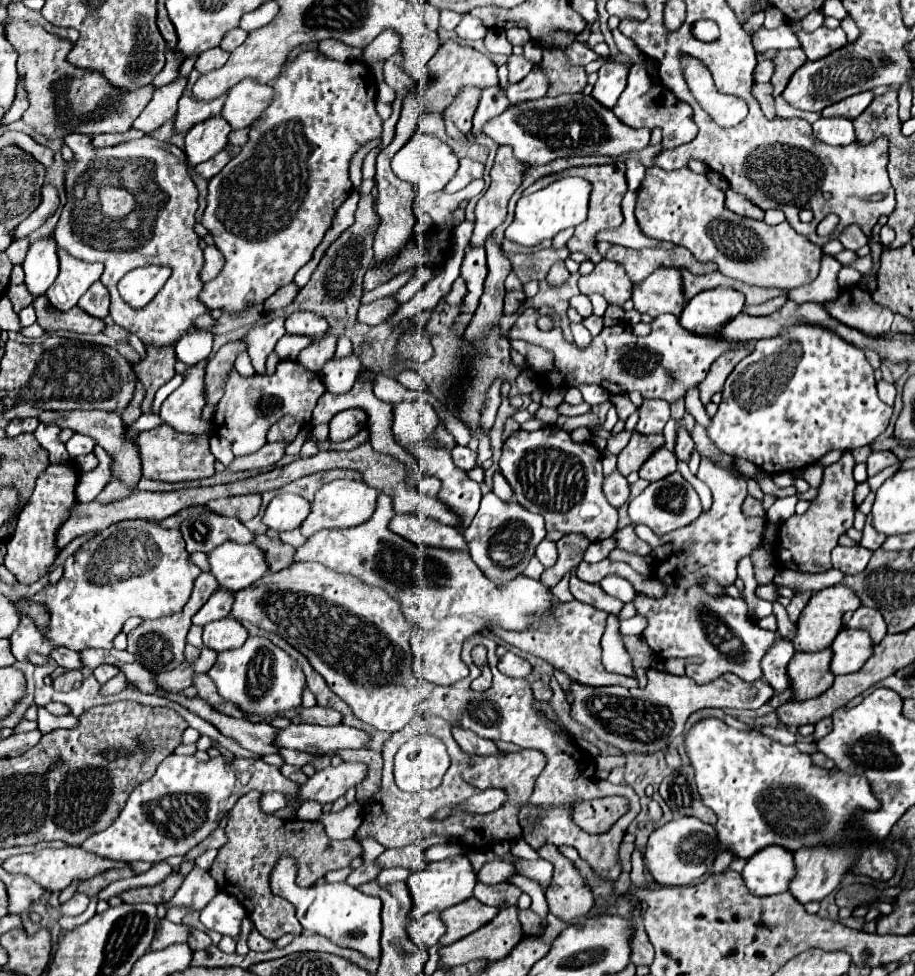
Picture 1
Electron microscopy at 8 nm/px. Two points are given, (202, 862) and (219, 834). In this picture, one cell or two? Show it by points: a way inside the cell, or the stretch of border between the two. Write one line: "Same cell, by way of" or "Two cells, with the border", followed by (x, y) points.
Two cells, with the border (193, 860), (196, 859), (196, 857), (202, 855), (202, 853), (208, 851), (208, 849), (218, 850)

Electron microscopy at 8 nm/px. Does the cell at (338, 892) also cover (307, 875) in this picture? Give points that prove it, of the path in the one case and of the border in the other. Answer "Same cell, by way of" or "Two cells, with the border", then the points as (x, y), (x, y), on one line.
Two cells, with the border (271, 891), (270, 873), (274, 868), (275, 862), (287, 856), (297, 861), (297, 884), (299, 886), (310, 887), (310, 885), (315, 885), (316, 883)

